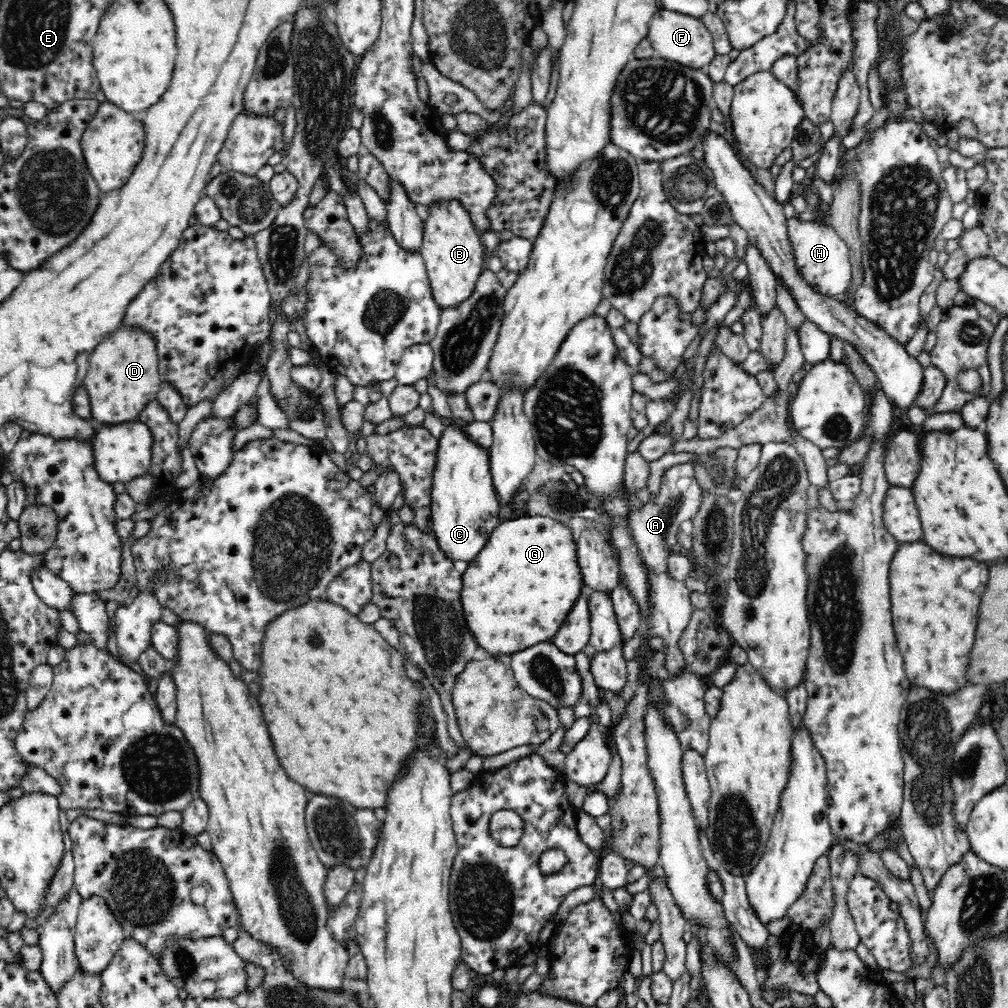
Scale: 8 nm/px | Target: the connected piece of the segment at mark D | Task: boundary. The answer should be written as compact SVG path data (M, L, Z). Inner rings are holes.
M123 326L96 346L83 378L84 388L89 394L91 416L98 426L136 421L146 406L155 400L161 382L153 338L143 330L124 329Z

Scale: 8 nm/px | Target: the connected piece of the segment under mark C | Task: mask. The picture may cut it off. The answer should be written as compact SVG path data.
M461 421L446 422L444 434L438 441L431 489L431 521L437 545L445 558L470 563L499 526L501 508L491 479L488 451L461 433L462 424Z

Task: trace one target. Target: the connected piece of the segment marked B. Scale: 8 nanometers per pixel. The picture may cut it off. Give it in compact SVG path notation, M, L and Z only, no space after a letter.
M458 201L440 202L428 209L428 218L424 222L424 240L422 250L429 286L436 304L441 310L458 308L476 291L476 282L484 270L484 258L487 251L480 238L480 232L474 228L467 210Z

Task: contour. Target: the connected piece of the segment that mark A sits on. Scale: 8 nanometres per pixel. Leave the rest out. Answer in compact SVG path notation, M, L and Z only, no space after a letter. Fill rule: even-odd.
M678 463L668 467L660 477L660 490L654 498L648 500L644 506L628 507L628 529L633 545L636 546L640 563L645 570L647 580L647 609L643 612L640 628L634 632L629 642L623 645L623 657L628 661L638 655L642 642L653 637L662 638L666 652L666 665L670 675L686 667L683 654L679 649L679 640L693 620L695 606L691 601L691 594L684 581L680 581L668 573L669 559L678 544L678 532L687 529L690 520L698 513L704 492L694 477L692 463Z

